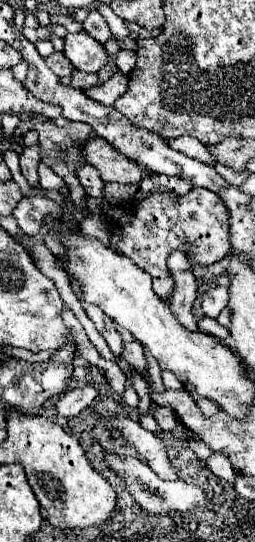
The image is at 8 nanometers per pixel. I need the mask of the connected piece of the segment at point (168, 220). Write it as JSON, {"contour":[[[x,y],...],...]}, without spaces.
{"contour":[[[155,188],[145,198],[123,204],[123,210],[129,218],[129,224],[119,224],[121,240],[115,248],[119,254],[131,258],[141,270],[151,274],[153,290],[163,300],[171,298],[175,284],[167,268],[167,258],[171,252],[181,250],[193,264],[211,266],[225,258],[231,250],[227,208],[213,192],[205,188],[193,188],[185,196]]]}

